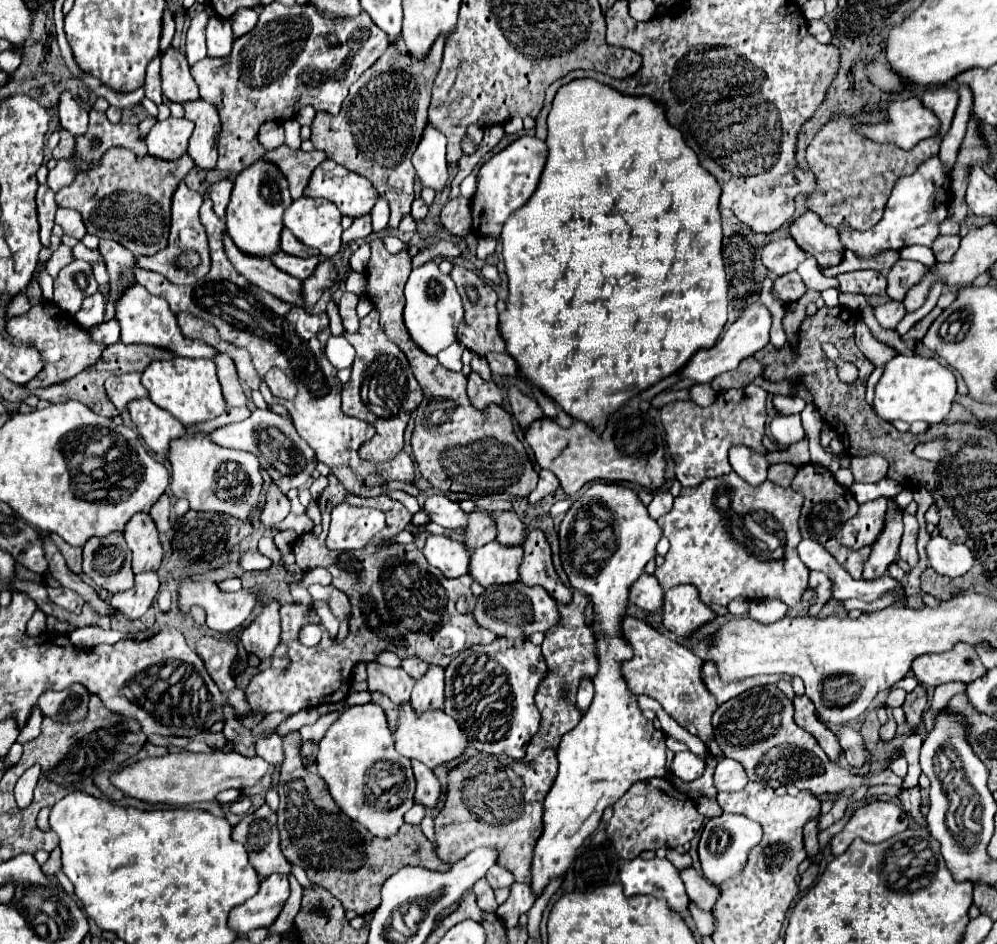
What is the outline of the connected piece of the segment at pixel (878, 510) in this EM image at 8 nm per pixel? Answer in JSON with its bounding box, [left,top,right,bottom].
[840,499,886,549]

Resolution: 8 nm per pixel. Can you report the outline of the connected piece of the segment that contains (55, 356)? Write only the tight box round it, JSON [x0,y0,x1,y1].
[6,301,104,389]

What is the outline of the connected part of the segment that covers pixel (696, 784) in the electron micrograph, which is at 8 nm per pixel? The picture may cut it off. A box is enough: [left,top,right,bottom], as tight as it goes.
[674,757,716,799]

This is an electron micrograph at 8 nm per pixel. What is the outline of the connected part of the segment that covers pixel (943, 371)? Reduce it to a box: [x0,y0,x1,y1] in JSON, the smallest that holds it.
[874,355,956,423]

